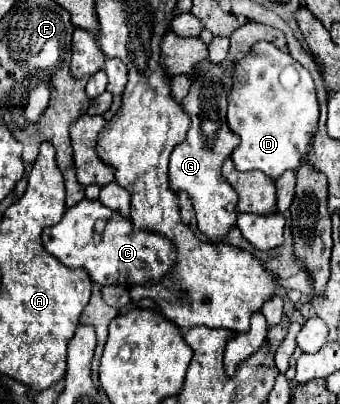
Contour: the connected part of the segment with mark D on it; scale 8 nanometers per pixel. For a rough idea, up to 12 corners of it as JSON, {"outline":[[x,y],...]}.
{"outline":[[258,41],[234,71],[226,121],[238,171],[276,179],[308,155],[308,69]]}

